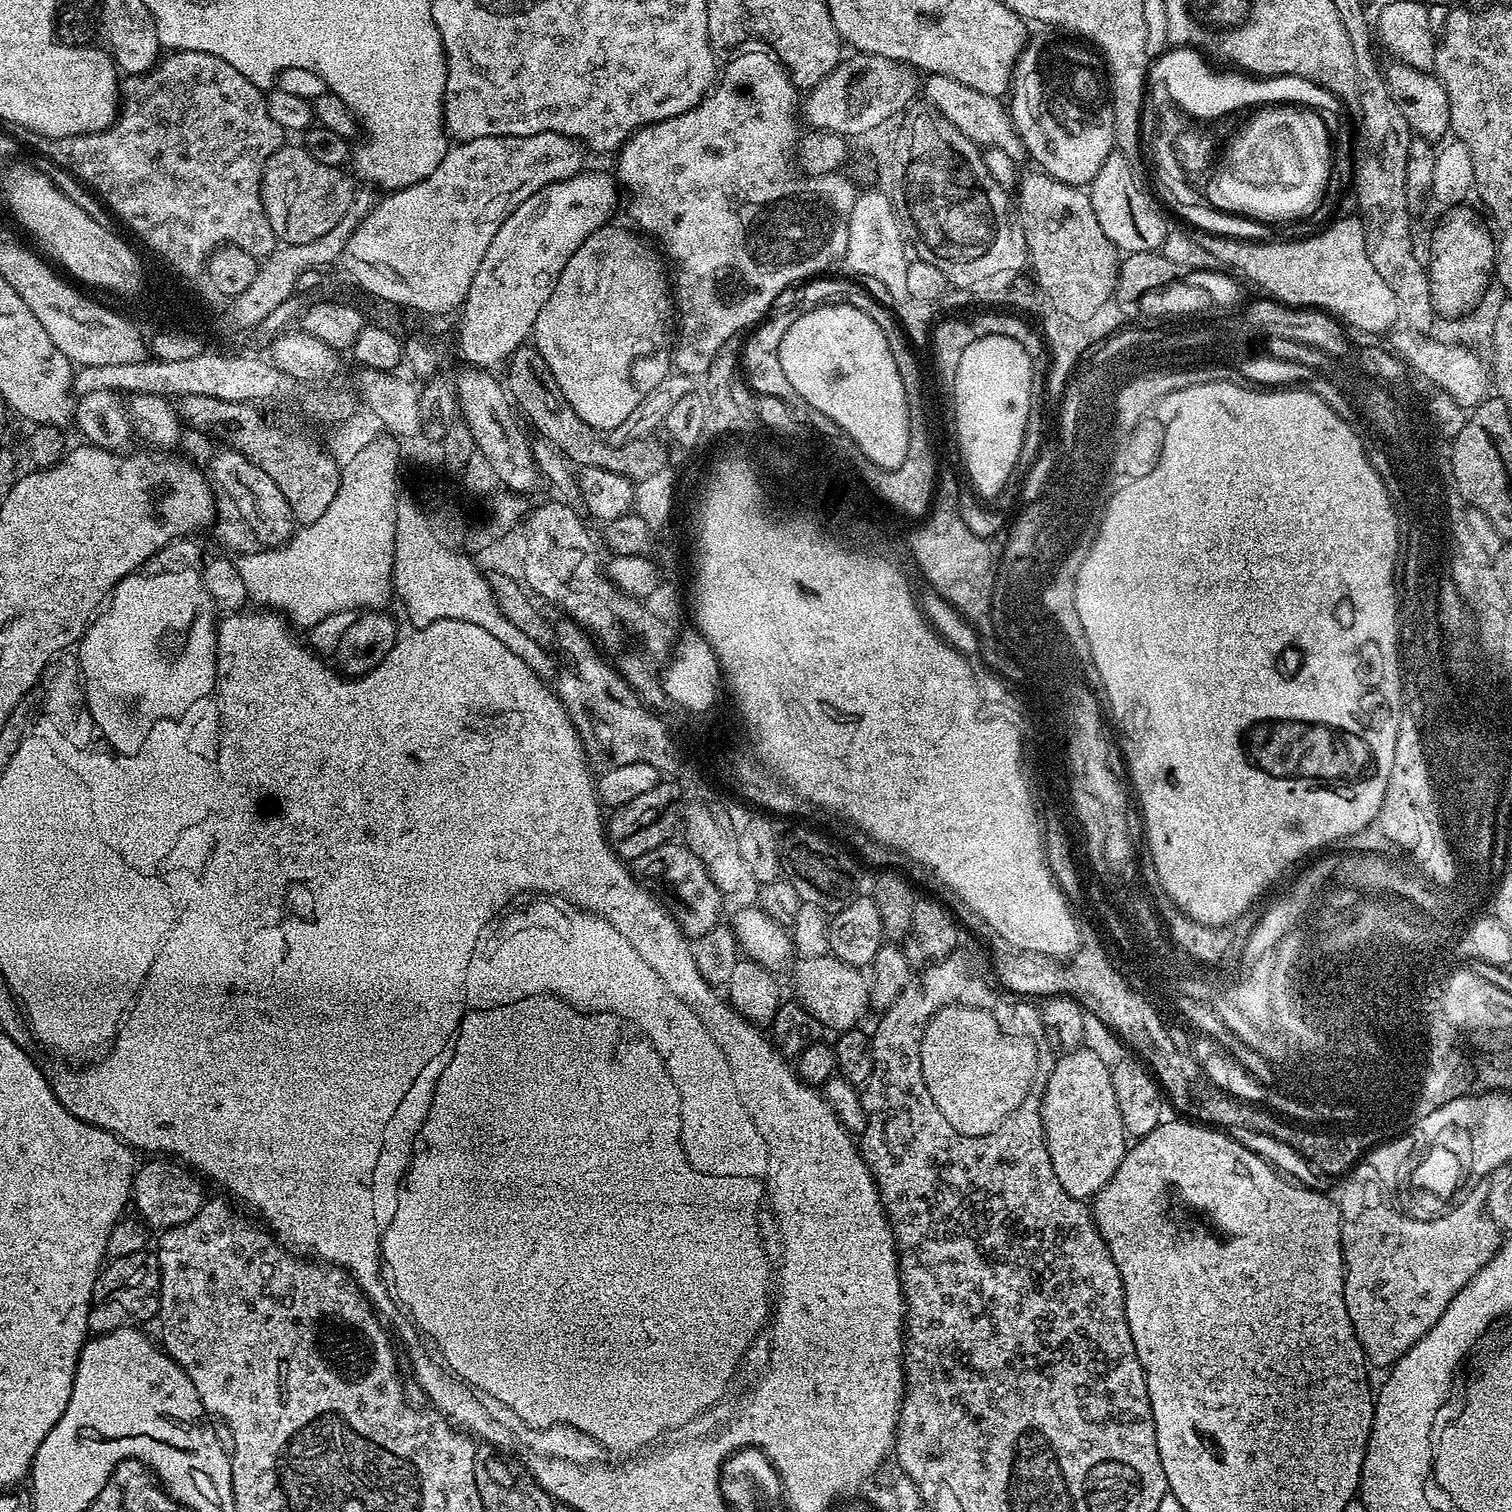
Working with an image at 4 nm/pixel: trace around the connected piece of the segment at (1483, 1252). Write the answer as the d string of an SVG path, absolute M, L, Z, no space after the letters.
M1388 1202L1376 1208L1339 1209L1340 1246L1344 1254L1344 1301L1348 1317L1365 1357L1371 1363L1373 1360L1385 1366L1391 1366L1405 1356L1436 1325L1446 1306L1450 1306L1453 1298L1490 1262L1502 1243L1497 1225L1483 1211L1476 1209L1476 1204L1468 1204L1468 1208L1464 1208L1457 1203L1445 1216L1436 1216L1433 1220L1403 1216Z

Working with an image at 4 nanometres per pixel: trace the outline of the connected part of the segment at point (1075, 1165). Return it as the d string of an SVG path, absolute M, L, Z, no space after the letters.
M1081 1046L1064 1054L1053 1066L1048 1085L1042 1091L1044 1140L1048 1143L1050 1162L1054 1166L1054 1174L1058 1174L1058 1182L1062 1182L1062 1190L1066 1190L1066 1194L1075 1200L1087 1201L1105 1188L1110 1178L1114 1178L1126 1151L1126 1133L1122 1114L1118 1110L1112 1073L1110 1064L1108 1068L1107 1062L1098 1053L1091 1052L1088 1046Z

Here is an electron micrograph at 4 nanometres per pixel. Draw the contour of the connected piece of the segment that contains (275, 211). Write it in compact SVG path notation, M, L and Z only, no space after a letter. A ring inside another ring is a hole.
M285 146L266 162L264 173L260 179L260 197L264 203L264 213L270 222L272 232L277 241L283 243L306 243L312 242L314 238L322 237L328 230L338 226L339 219L350 207L354 184L348 181L347 171L335 168L334 166L322 166L310 154L304 151L303 147Z

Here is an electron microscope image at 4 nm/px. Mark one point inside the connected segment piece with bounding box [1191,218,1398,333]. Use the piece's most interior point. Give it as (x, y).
(1331, 271)

